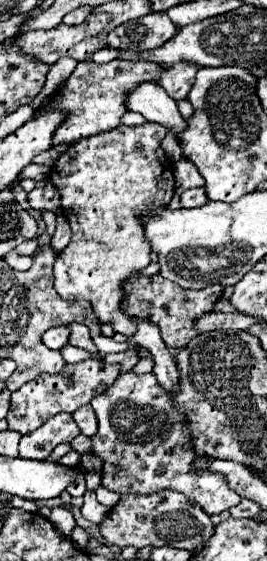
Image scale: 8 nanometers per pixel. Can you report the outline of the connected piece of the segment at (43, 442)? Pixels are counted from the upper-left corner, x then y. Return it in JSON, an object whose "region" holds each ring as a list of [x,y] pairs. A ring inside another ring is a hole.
{"region":[[[60,413],[52,419],[48,419],[40,429],[32,431],[30,435],[24,435],[20,439],[20,457],[24,459],[48,459],[52,449],[60,443],[72,441],[76,435],[80,435],[78,425],[74,423],[72,415]]]}

